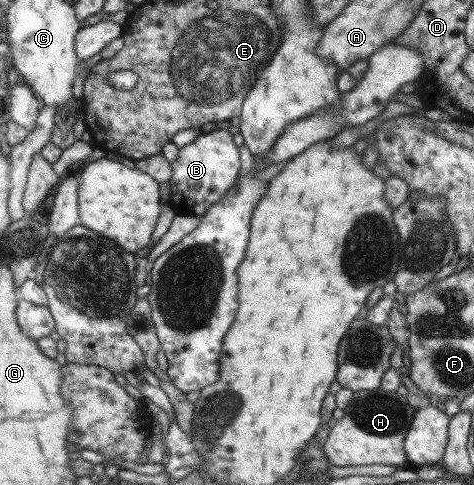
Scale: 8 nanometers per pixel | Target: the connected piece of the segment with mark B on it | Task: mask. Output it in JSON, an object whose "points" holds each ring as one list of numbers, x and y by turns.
{"points":[[215,129,200,134,194,141,181,147,170,166,169,207,175,215,201,218,235,185,239,172,239,152,231,142,231,134,227,129]]}

